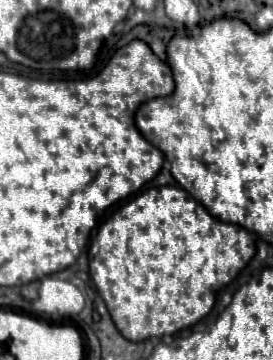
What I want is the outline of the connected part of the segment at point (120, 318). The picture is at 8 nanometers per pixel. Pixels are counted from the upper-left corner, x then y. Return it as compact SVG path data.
M147 188L100 224L89 249L89 275L97 293L105 300L117 330L127 340L139 342L153 336L175 334L207 316L215 304L217 292L255 255L254 245L255 237L250 232L213 218L205 206L183 188Z

